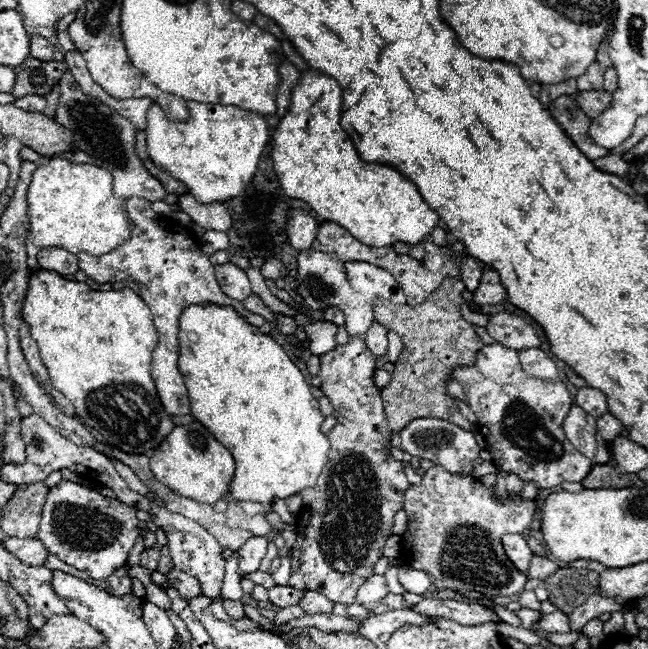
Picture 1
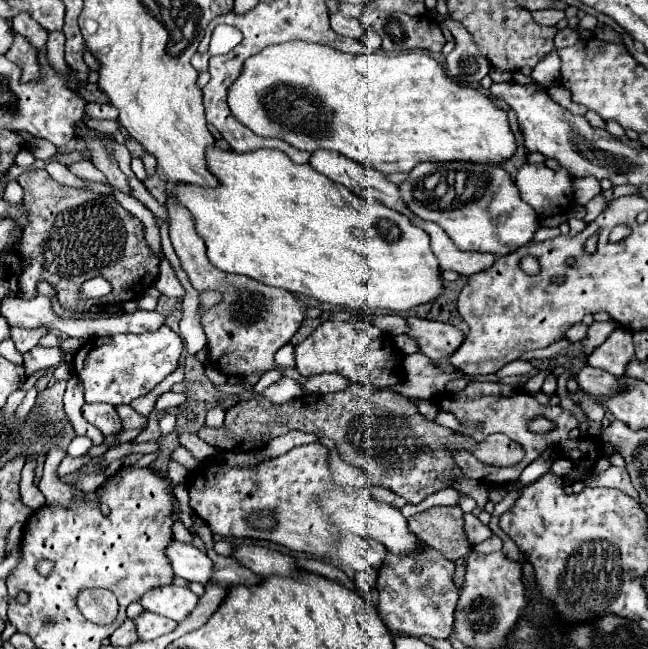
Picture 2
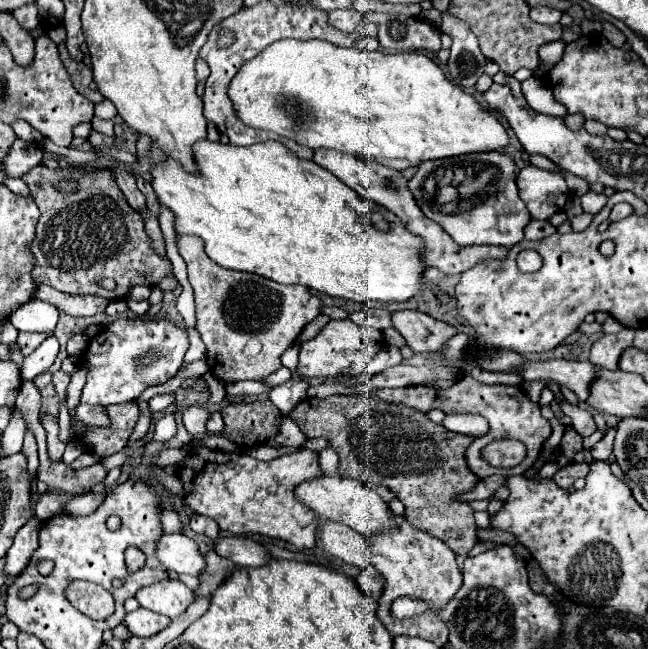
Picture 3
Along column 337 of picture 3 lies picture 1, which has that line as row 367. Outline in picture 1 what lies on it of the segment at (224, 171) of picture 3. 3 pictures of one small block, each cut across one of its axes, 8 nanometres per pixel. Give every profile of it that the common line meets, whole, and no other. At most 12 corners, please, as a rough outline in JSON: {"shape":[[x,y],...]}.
{"shape":[[232,306],[180,314],[190,414],[236,460],[232,498],[316,484],[324,416]]}

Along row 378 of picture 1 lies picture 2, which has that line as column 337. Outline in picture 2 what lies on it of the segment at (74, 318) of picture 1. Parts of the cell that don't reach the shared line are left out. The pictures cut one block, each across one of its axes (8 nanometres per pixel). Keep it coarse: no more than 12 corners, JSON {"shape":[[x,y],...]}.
{"shape":[[286,42],[232,114],[370,170],[504,164],[506,110],[422,52]]}

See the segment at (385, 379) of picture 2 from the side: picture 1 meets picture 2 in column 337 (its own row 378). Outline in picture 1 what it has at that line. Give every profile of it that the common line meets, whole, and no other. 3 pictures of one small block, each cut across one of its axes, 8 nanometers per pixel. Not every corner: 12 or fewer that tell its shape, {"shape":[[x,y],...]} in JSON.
{"shape":[[364,336],[320,356],[338,426],[302,494],[290,586],[356,602],[410,482]]}

